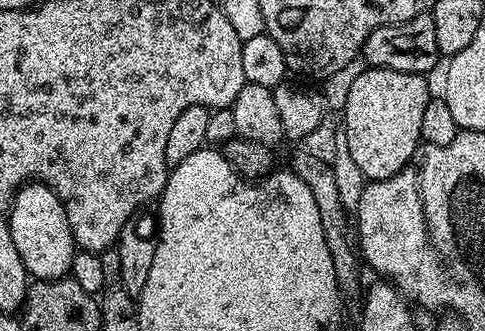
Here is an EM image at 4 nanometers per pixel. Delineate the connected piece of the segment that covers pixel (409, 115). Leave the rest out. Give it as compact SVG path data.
M367 67L352 82L352 90L348 90L348 102L344 109L344 125L346 137L348 138L348 150L360 166L360 174L365 176L367 181L383 180L392 178L401 168L410 163L414 152L423 143L420 134L420 122L424 119L424 106L432 98L432 92L426 85L427 77L417 72L401 72L400 70L388 70L387 68Z

